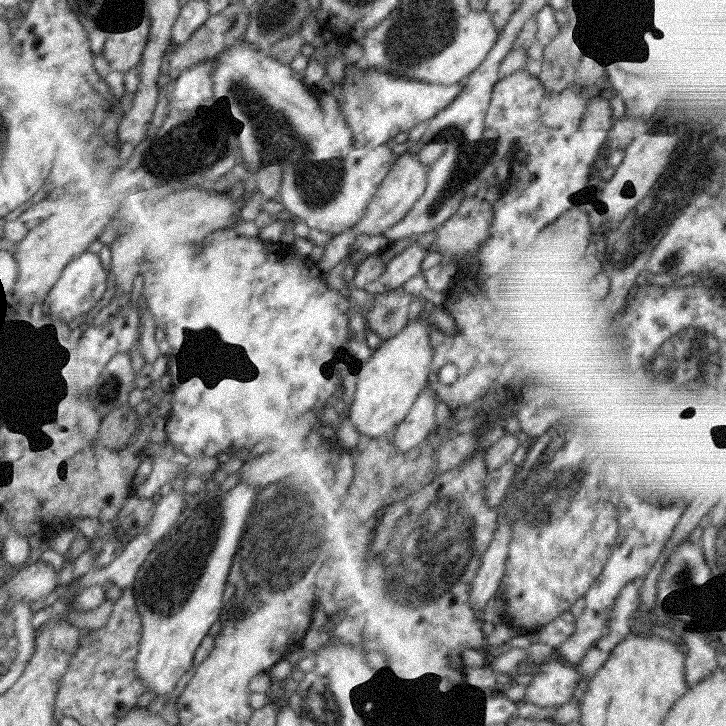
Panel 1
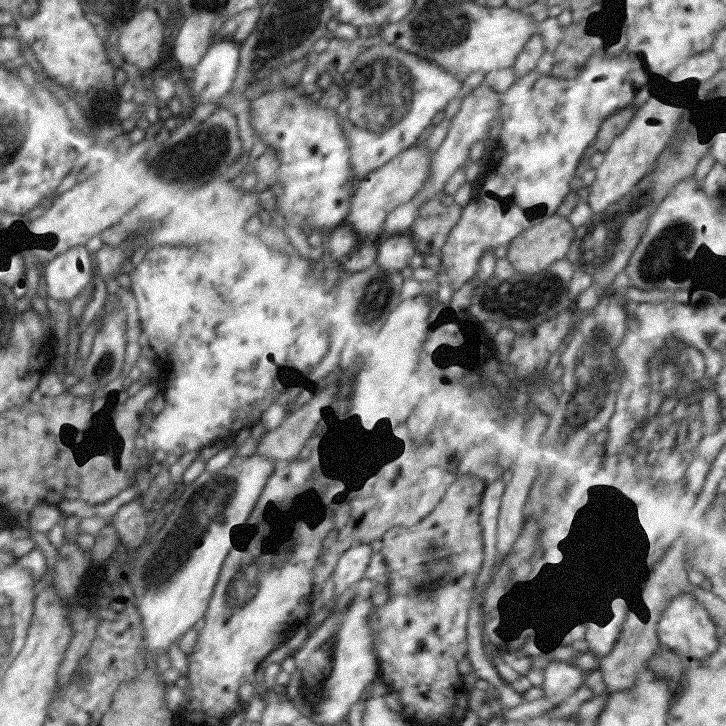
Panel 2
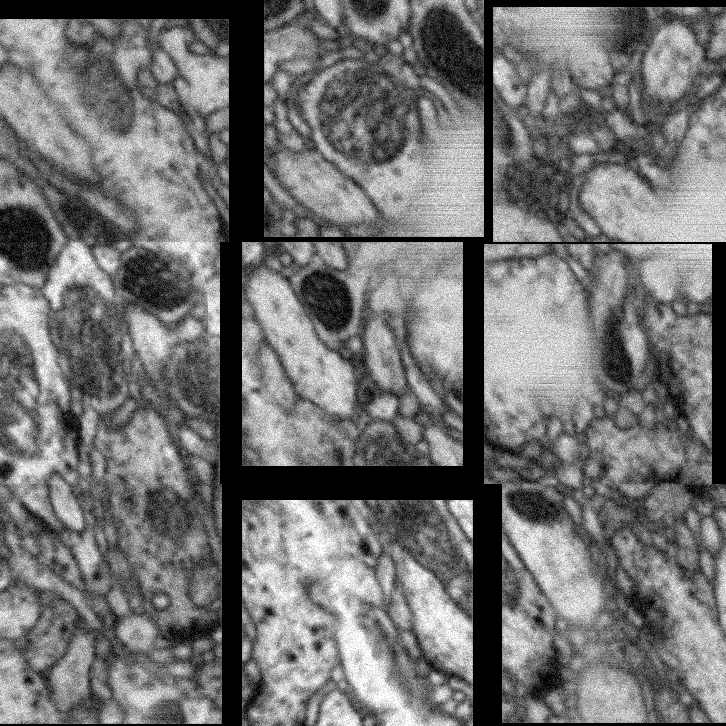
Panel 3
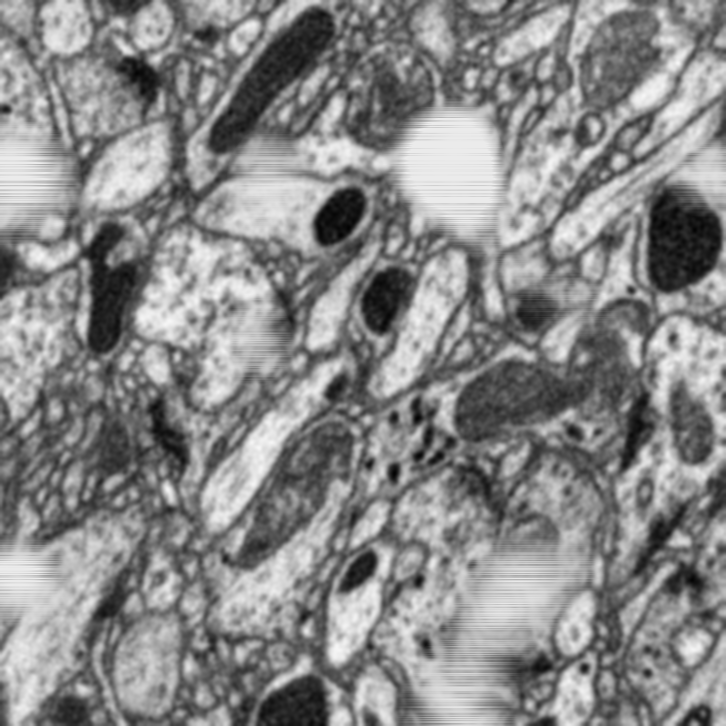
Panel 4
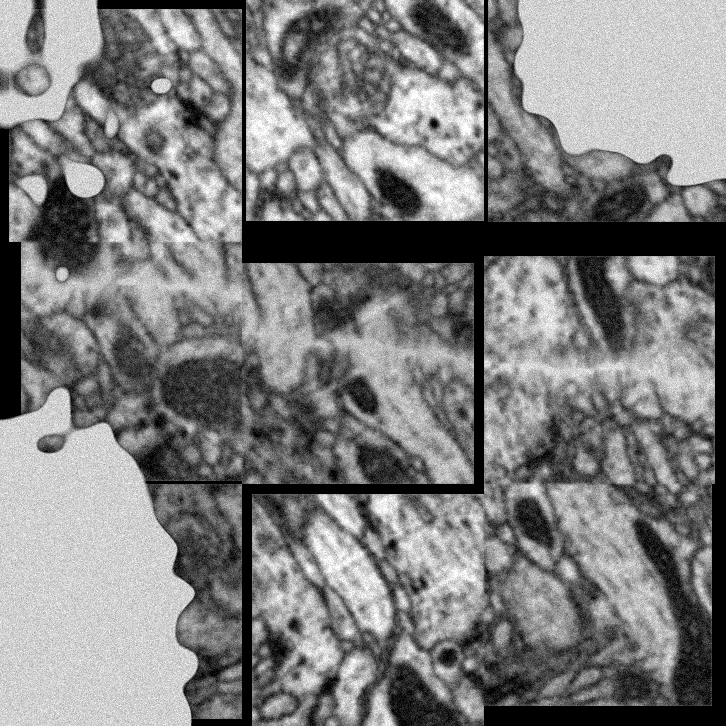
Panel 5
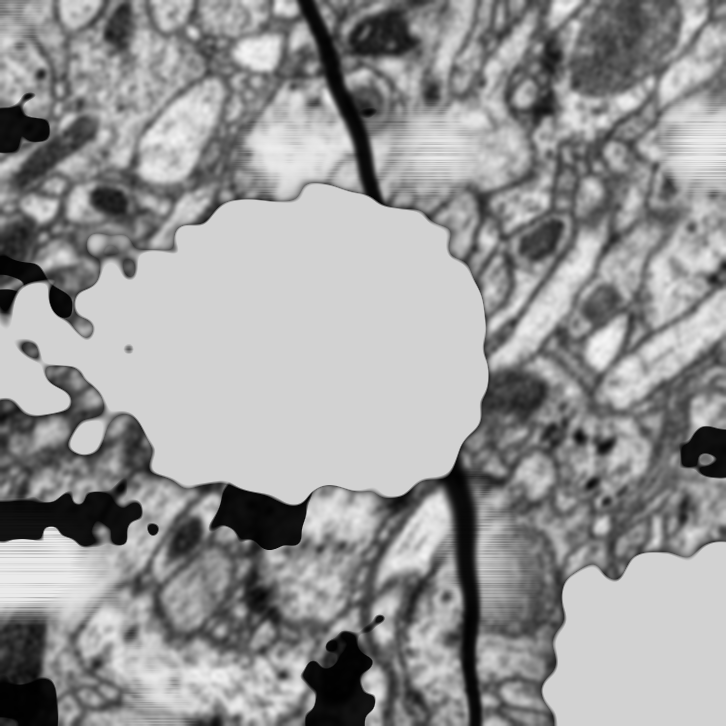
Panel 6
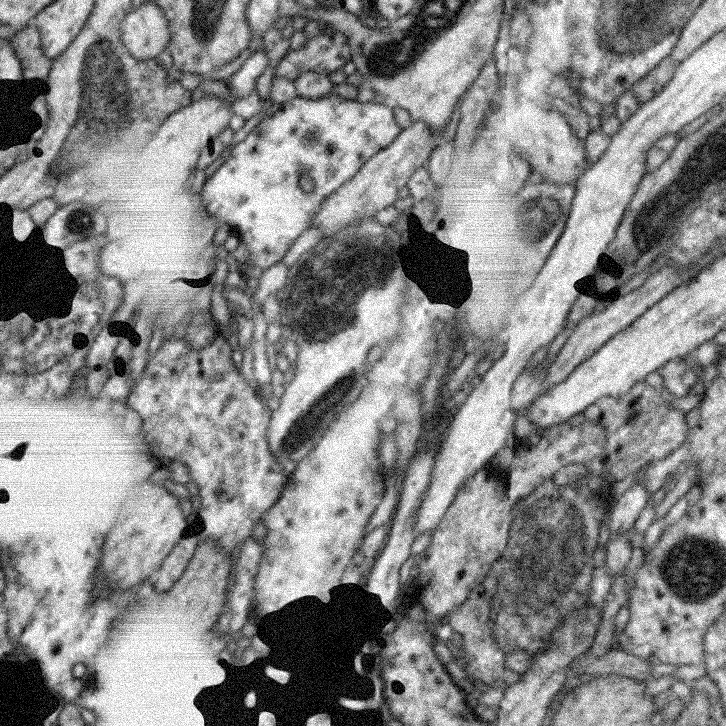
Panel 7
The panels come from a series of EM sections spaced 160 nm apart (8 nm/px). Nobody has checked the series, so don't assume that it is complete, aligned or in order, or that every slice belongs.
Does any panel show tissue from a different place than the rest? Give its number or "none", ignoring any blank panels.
none

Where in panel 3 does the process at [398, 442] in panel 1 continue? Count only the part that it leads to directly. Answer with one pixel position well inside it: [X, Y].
[273, 380]

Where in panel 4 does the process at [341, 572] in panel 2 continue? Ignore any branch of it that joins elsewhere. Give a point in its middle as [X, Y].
[373, 523]

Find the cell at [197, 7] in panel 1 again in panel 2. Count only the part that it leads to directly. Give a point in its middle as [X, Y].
[193, 40]

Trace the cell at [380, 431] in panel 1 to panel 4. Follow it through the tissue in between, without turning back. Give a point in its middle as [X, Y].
[445, 280]

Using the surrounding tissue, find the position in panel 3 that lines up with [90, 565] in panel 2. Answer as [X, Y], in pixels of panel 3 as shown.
[667, 578]

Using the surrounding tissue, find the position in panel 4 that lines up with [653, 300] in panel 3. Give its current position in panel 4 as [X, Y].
[64, 276]

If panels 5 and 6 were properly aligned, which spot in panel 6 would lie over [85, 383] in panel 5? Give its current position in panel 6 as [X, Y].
[636, 390]

